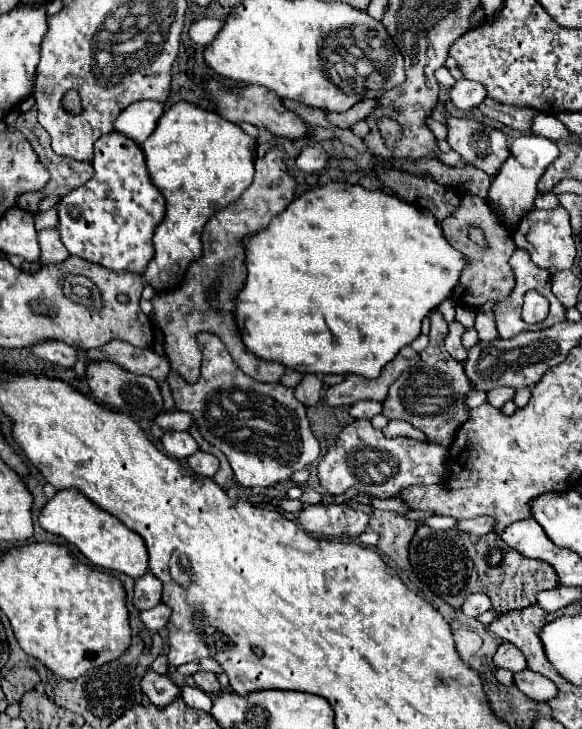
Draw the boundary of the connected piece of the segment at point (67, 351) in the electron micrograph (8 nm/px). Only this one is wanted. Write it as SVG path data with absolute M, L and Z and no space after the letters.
M45 340L45 342L37 342L31 346L31 352L43 360L49 360L53 364L59 364L59 366L65 366L65 368L71 368L75 366L77 362L77 354L75 354L75 348L65 344L65 342L59 342L59 340Z

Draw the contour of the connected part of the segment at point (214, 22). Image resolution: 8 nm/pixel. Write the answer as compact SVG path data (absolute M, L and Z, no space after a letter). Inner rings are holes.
M203 18L203 20L197 20L191 30L189 30L189 36L195 44L201 44L201 46L207 46L211 42L213 36L219 34L221 26L225 22L223 20L217 20L217 18Z

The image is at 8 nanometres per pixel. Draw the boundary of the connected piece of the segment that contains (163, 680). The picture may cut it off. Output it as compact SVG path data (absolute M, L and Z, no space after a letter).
M153 668L145 672L145 678L141 680L141 688L155 706L167 706L181 694L181 686L177 686L169 676L157 674Z

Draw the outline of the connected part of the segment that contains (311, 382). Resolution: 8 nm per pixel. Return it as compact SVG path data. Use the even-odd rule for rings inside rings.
M305 374L303 382L295 388L295 396L301 404L305 406L315 406L321 398L321 388L323 388L323 382L313 376L313 374Z

